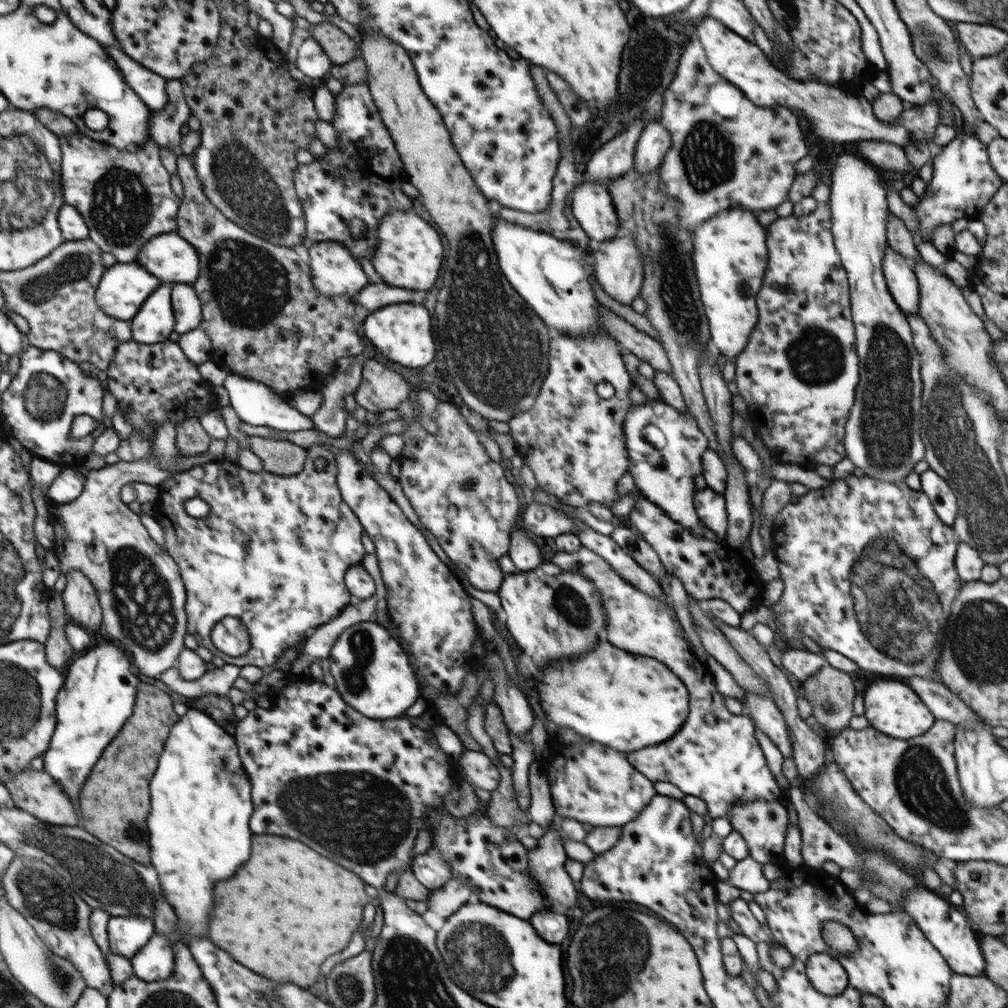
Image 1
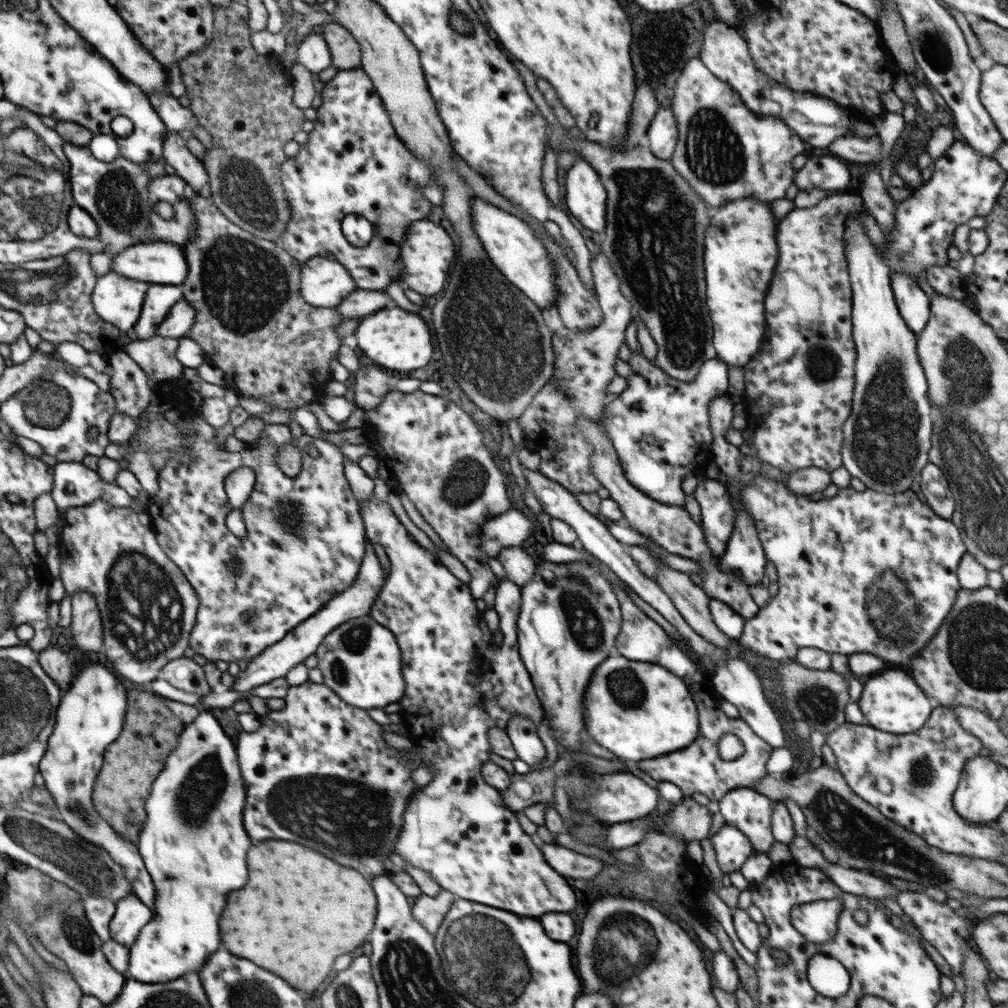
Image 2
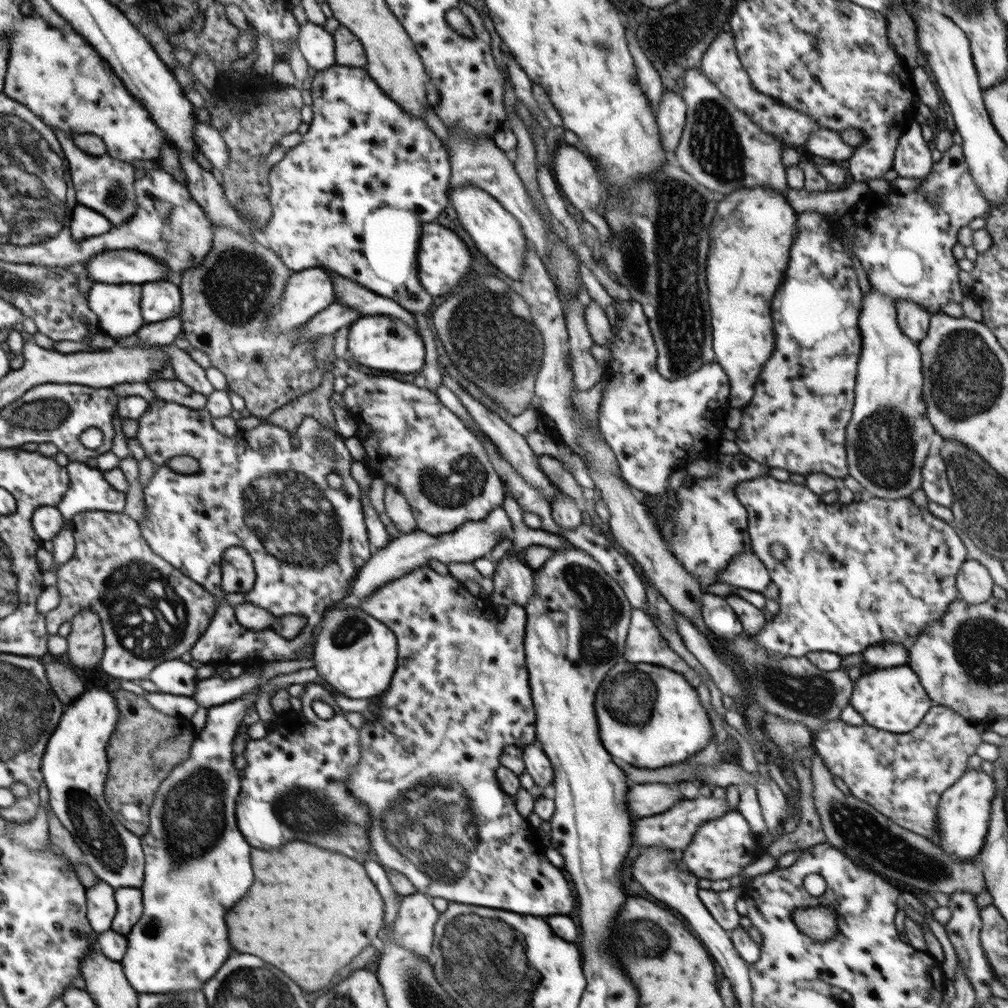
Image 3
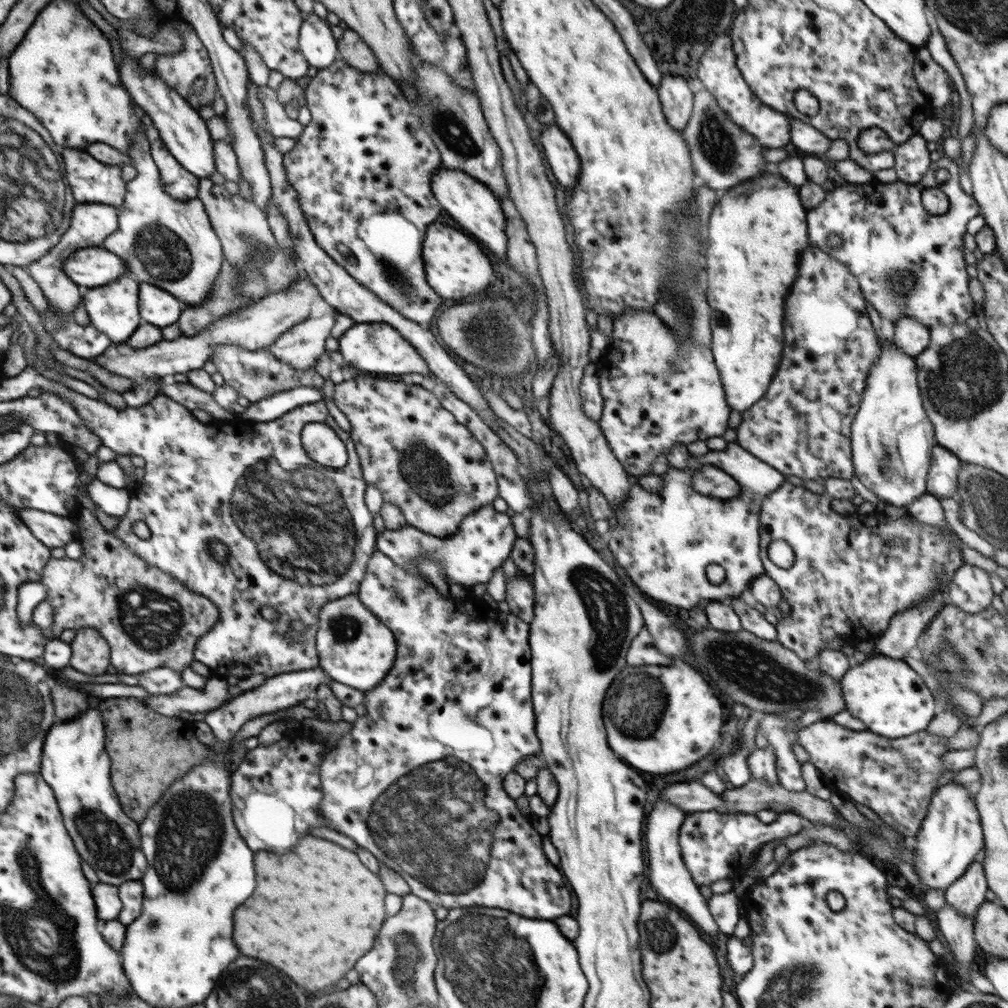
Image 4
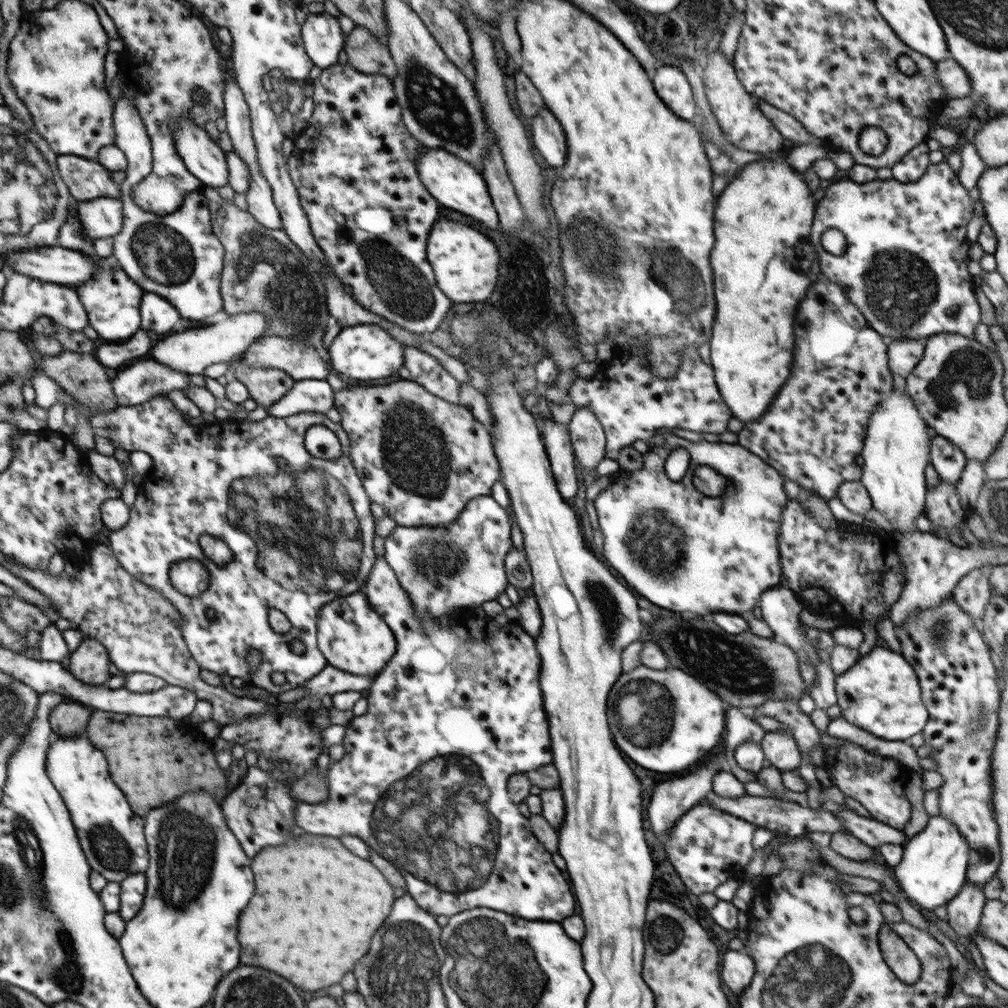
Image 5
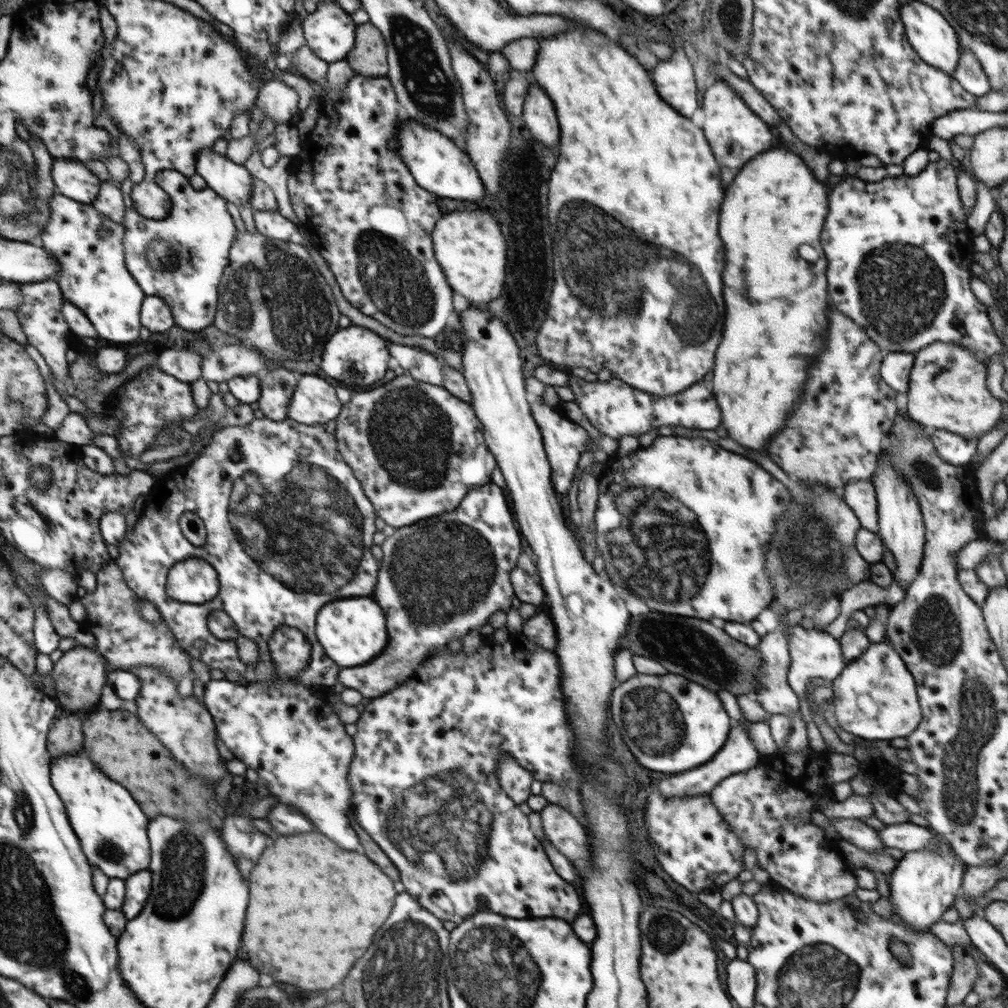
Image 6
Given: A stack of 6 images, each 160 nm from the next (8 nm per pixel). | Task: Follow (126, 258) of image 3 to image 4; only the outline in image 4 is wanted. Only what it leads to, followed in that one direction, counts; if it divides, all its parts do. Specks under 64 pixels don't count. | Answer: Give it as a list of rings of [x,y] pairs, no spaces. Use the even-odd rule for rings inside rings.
[[[102,246],[84,248],[71,254],[63,271],[81,289],[106,286],[128,274],[128,266],[117,254]]]

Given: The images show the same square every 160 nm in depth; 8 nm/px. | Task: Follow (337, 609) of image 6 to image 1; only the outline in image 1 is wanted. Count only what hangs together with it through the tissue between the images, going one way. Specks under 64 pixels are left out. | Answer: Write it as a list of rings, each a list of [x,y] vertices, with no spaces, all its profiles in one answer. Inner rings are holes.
[[[374,619],[345,628],[336,637],[327,658],[340,697],[366,718],[380,720],[406,716],[406,711],[420,698],[409,655],[390,631]]]

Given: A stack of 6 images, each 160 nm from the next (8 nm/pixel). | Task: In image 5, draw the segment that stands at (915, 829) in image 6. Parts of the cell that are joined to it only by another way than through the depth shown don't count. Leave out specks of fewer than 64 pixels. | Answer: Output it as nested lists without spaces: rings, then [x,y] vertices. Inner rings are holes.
[[[854,811],[833,812],[844,825],[844,833],[852,834],[862,843],[873,848],[879,848],[882,844],[900,844],[907,843],[903,830],[896,830],[888,824],[884,824],[873,817],[867,818],[857,815]]]

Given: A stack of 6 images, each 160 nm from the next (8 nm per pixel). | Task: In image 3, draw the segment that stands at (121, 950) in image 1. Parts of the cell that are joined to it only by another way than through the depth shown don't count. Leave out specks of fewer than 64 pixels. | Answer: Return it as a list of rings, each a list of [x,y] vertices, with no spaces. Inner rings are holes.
[[[139,888],[115,889],[117,914],[113,918],[112,930],[126,936],[143,913],[143,894]]]

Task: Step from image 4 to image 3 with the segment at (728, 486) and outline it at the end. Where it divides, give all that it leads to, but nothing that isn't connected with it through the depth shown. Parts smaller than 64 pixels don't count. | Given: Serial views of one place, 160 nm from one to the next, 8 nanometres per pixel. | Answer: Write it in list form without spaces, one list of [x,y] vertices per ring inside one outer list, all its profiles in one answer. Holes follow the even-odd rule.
[[[770,475],[762,478],[753,478],[752,480],[743,480],[735,484],[734,492],[749,516],[748,530],[753,553],[764,563],[764,566],[768,569],[771,581],[778,586],[780,592],[779,612],[769,617],[767,623],[758,634],[746,634],[767,651],[782,654],[782,656],[800,658],[805,657],[809,652],[822,650],[835,652],[844,657],[852,653],[862,653],[865,648],[873,644],[884,642],[909,644],[918,636],[919,632],[922,632],[923,627],[929,622],[944,616],[950,603],[957,599],[956,579],[960,567],[968,558],[966,546],[956,531],[946,521],[932,515],[927,508],[916,506],[910,497],[890,500],[867,495],[861,501],[853,500],[851,503],[846,504],[837,501],[836,503],[827,504],[817,494],[811,492],[806,485],[792,483],[790,480],[778,481]],[[774,543],[780,543],[786,547],[787,556],[783,560],[776,560],[771,556],[770,547]]]

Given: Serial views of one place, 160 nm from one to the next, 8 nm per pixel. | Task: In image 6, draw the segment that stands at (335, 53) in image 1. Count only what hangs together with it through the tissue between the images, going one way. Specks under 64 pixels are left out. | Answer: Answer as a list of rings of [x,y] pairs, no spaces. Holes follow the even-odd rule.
[[[370,22],[356,27],[354,48],[345,59],[364,77],[386,77],[389,71],[383,34]]]

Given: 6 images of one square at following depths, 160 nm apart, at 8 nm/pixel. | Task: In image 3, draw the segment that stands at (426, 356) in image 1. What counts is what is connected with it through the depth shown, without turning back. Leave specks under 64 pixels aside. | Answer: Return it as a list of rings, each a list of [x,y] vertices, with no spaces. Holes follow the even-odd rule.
[[[370,315],[361,316],[348,327],[349,357],[356,359],[361,365],[380,371],[392,370],[392,372],[400,372],[400,374],[418,373],[423,370],[426,352],[424,342],[404,322],[391,316]]]

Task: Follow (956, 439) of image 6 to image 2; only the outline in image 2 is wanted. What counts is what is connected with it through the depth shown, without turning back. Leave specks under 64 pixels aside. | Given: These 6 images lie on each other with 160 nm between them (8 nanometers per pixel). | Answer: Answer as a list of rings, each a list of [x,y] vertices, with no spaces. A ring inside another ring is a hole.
[[[929,462],[921,470],[921,488],[930,508],[938,516],[951,520],[956,502],[942,469]]]

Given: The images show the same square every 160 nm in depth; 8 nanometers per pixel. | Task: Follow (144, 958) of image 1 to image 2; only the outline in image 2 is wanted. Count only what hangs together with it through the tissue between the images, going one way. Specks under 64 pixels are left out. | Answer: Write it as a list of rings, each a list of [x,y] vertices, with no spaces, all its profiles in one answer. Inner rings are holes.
[[[207,710],[200,711],[197,718],[191,724],[186,726],[179,737],[179,746],[173,750],[170,755],[170,764],[166,764],[166,772],[162,772],[162,776],[158,775],[158,784],[153,784],[152,794],[145,804],[145,811],[149,812],[149,819],[144,821],[144,831],[137,840],[136,845],[144,857],[145,867],[149,871],[149,875],[153,879],[154,888],[157,889],[157,896],[154,899],[153,918],[149,920],[138,933],[136,940],[129,946],[129,965],[126,976],[134,980],[140,980],[146,984],[166,983],[171,980],[188,975],[188,973],[200,973],[204,962],[208,960],[208,956],[212,952],[216,952],[220,948],[220,928],[218,928],[218,920],[220,914],[226,906],[226,894],[230,890],[238,890],[248,882],[248,868],[246,868],[246,852],[250,848],[250,838],[246,834],[243,823],[243,810],[246,804],[246,789],[239,768],[238,755],[235,743],[223,732],[222,726],[218,724],[218,719],[214,718]]]

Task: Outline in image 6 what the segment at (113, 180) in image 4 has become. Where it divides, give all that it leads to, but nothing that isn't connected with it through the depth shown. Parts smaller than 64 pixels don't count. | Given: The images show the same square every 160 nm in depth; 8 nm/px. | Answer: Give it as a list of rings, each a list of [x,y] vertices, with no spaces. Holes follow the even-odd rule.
[[[54,159],[51,175],[60,194],[82,204],[92,204],[101,190],[100,180],[82,162],[62,162]]]

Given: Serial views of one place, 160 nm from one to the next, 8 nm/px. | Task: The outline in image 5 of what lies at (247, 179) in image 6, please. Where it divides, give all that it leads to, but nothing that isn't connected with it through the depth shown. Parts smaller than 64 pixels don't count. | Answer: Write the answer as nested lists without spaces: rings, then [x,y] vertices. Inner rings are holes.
[[[179,118],[173,127],[175,128],[178,152],[181,154],[186,168],[206,187],[218,189],[229,184],[229,170],[225,152],[218,146],[217,142],[210,138],[207,131],[187,118]]]

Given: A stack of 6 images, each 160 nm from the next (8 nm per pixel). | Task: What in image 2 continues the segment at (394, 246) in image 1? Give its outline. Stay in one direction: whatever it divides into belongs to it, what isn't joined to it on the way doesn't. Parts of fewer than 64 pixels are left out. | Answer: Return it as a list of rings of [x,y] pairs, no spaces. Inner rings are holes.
[[[428,219],[418,220],[410,225],[408,233],[404,233],[402,242],[404,242],[402,244],[402,262],[406,268],[404,282],[408,282],[408,288],[412,288],[418,294],[426,294],[426,296],[440,292],[448,278],[448,270],[450,270],[450,264],[456,254],[454,242],[448,232]]]

